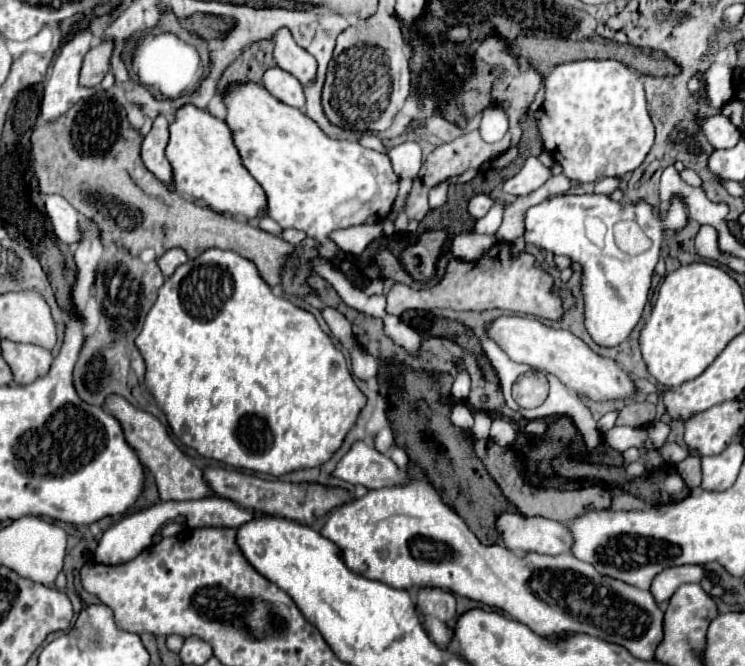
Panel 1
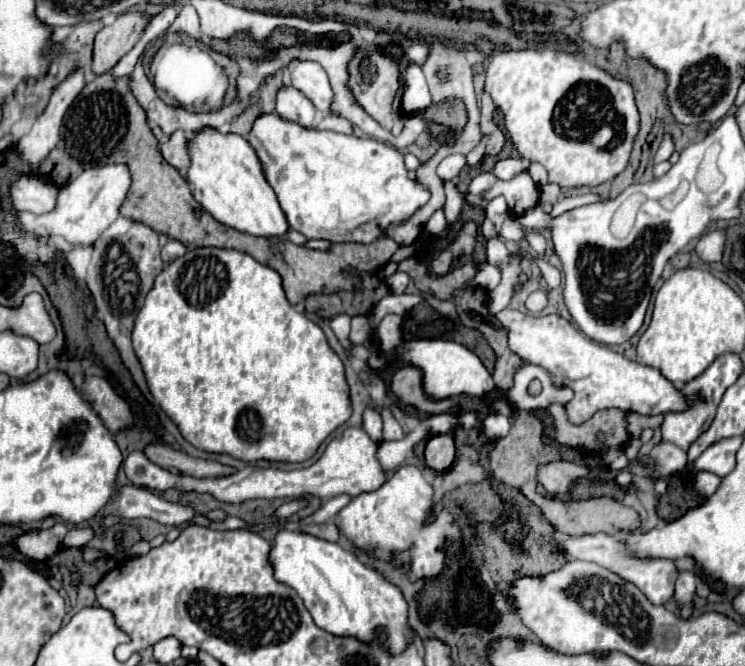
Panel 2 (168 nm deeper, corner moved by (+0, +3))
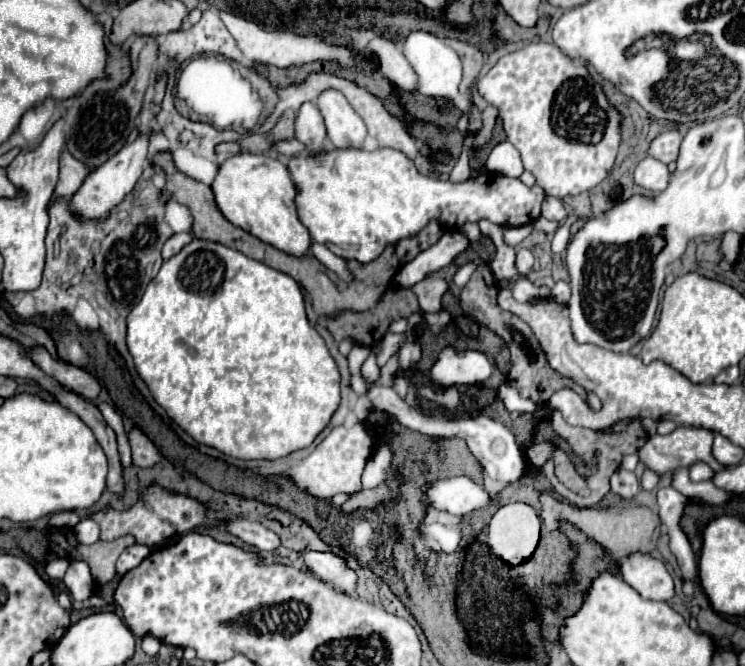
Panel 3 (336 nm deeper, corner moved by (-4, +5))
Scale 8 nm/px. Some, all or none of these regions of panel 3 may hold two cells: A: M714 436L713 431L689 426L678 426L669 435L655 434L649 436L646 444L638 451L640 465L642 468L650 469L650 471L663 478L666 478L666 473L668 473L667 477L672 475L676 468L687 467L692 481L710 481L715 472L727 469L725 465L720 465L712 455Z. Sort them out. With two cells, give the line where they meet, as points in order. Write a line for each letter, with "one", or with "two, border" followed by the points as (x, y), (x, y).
A: two, border (689, 467), (693, 462), (703, 461), (715, 471)

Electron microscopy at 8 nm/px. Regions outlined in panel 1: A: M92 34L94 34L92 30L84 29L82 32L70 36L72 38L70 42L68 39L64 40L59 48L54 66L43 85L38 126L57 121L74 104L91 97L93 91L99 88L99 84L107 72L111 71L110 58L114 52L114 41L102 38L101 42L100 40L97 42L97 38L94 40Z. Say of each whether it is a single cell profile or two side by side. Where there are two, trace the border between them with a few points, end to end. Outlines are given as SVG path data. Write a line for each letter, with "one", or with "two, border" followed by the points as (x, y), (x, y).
A: two, border (96, 41), (83, 55), (78, 75), (79, 82), (93, 90)

